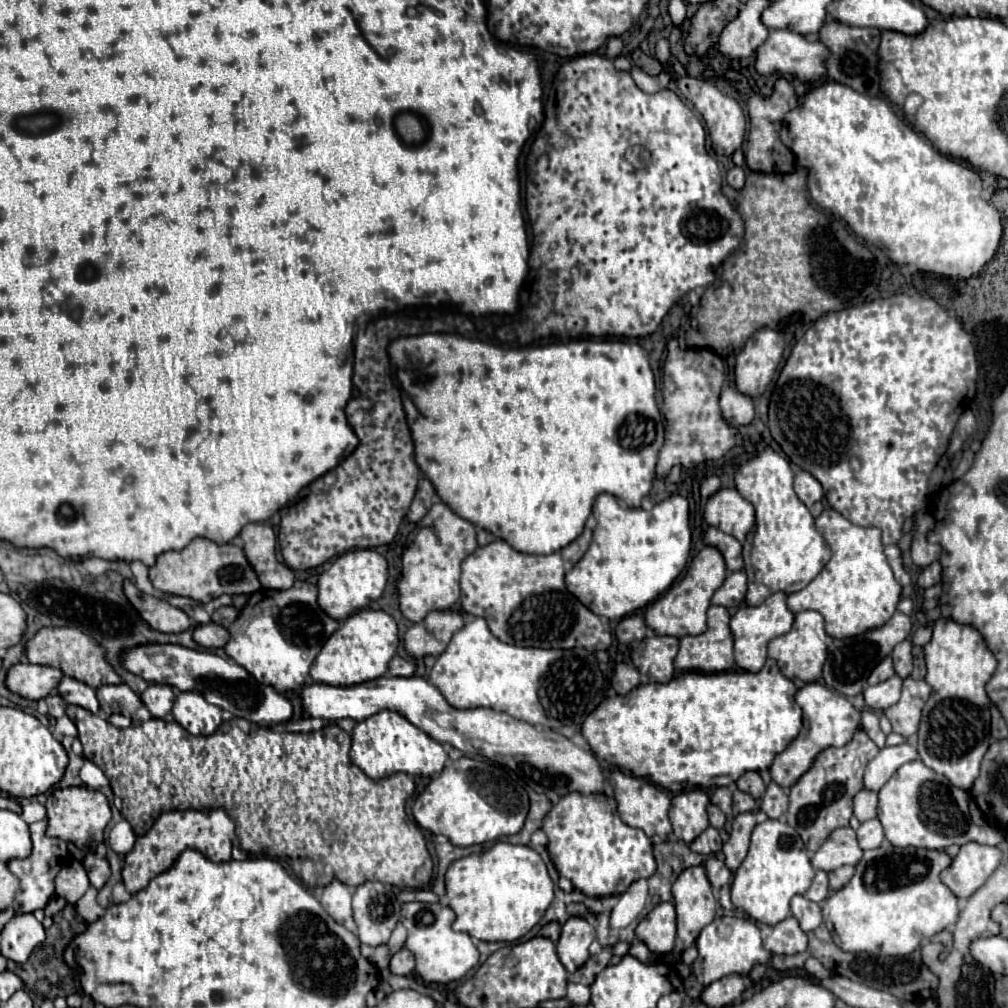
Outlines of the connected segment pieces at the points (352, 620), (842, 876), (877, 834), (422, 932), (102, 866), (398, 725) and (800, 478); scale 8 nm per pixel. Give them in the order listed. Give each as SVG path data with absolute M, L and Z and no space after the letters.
M362 609L350 615L342 627L326 641L318 657L310 667L310 677L316 683L326 685L356 685L382 677L388 669L390 659L398 649L398 627L394 619L384 611Z
M844 865L844 867L838 867L834 871L828 873L828 879L830 879L830 887L836 891L836 889L842 889L854 875L854 867L852 865Z
M868 819L864 821L860 827L858 827L858 843L860 843L860 849L868 851L868 849L876 849L880 847L880 843L884 841L884 831L882 831L882 825L878 819Z
M404 903L400 909L400 923L408 929L408 941L406 941L406 949L414 953L416 957L416 971L418 975L426 981L426 983L450 983L456 981L460 977L464 977L476 963L478 963L478 949L472 943L472 937L468 933L456 933L452 929L454 923L454 911L446 905L440 903Z
M88 853L86 859L82 861L82 865L84 865L84 869L86 869L88 877L90 877L90 883L96 889L102 889L104 883L108 881L108 877L110 877L110 865L108 865L108 861L96 857L94 853Z
M380 711L356 723L354 733L352 733L350 759L370 779L384 779L394 773L424 775L424 777L438 775L444 769L448 755L438 741L428 737L422 729L414 727L406 717L394 711Z
M798 471L794 477L794 491L798 495L798 499L806 505L812 507L816 501L820 501L824 497L822 485L806 471Z

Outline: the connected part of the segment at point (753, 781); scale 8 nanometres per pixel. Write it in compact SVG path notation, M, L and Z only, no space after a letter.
M750 771L750 773L744 773L738 781L736 781L736 787L748 795L752 795L754 799L758 799L764 791L764 783L760 779L760 775L756 771Z

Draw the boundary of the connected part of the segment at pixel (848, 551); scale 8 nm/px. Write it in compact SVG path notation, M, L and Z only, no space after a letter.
M824 509L822 515L816 519L816 527L824 535L826 543L830 545L832 559L802 591L788 595L788 609L792 613L800 613L806 609L822 613L822 617L826 621L826 633L836 639L838 637L854 637L858 633L864 633L866 629L884 625L896 611L896 605L902 597L902 585L894 579L892 567L884 555L884 545L880 541L880 529L854 525L834 509Z

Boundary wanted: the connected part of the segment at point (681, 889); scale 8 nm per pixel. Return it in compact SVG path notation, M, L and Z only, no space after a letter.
M702 865L684 869L672 885L672 895L678 915L678 933L672 957L678 961L680 953L694 945L698 933L714 919L716 899Z

